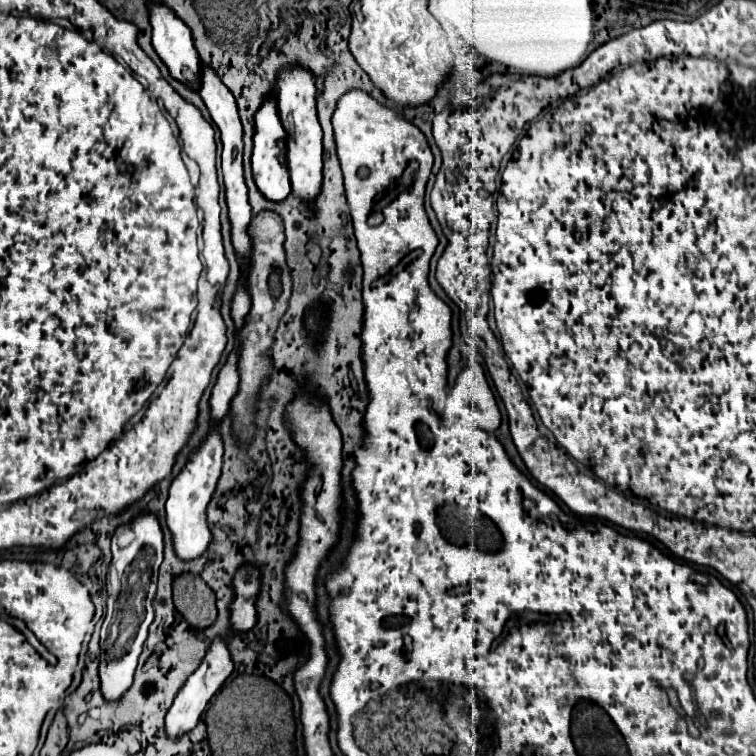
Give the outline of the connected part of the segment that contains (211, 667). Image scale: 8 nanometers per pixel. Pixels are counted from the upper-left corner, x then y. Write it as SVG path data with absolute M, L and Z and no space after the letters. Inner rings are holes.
M224 638L214 640L212 646L208 648L208 654L204 656L200 668L186 680L186 686L182 686L182 690L178 692L172 708L166 714L166 736L168 738L180 738L184 734L190 734L198 726L198 722L202 720L202 714L206 712L212 696L222 688L222 684L232 674L232 670L234 670L234 662L230 658L230 652L226 648Z

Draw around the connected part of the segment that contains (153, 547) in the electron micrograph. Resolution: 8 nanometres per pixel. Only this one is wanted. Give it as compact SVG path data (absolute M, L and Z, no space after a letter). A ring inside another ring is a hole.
M142 514L132 524L120 526L112 536L112 562L108 566L106 574L106 592L108 592L108 604L106 604L106 616L100 630L100 692L106 702L118 702L134 684L134 672L138 666L138 658L142 654L142 644L148 636L148 626L154 620L152 610L152 598L156 594L156 578L158 578L158 566L162 562L162 530L158 524L158 518L154 514Z

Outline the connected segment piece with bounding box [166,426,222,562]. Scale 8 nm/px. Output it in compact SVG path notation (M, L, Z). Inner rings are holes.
M214 426L208 440L202 444L198 452L194 452L186 464L186 468L176 478L178 484L172 482L170 496L166 500L166 522L172 532L172 544L174 552L180 560L198 560L208 552L208 546L212 542L212 534L208 528L208 516L206 508L214 498L218 480L222 474L222 440L218 434L218 428ZM172 514L174 514L174 530L172 530Z

